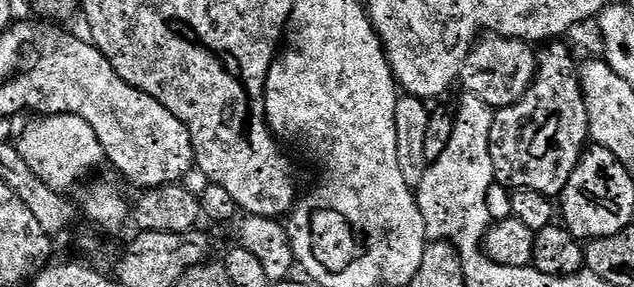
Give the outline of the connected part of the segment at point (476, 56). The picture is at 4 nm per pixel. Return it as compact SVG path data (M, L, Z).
M486 36L474 43L470 54L464 60L460 79L465 93L474 94L492 108L516 104L528 92L528 88L538 75L538 56L531 43L519 38Z

